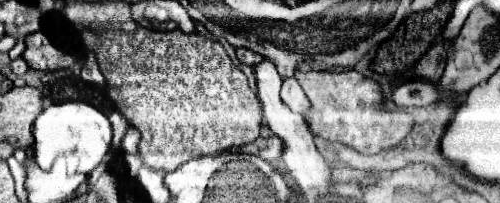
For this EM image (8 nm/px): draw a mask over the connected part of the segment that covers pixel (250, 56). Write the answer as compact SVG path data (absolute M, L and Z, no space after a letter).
M240 48L240 50L236 50L236 56L238 56L240 62L244 62L244 64L248 64L248 66L256 66L256 64L262 60L260 54L256 54L256 52L248 50L248 48Z

